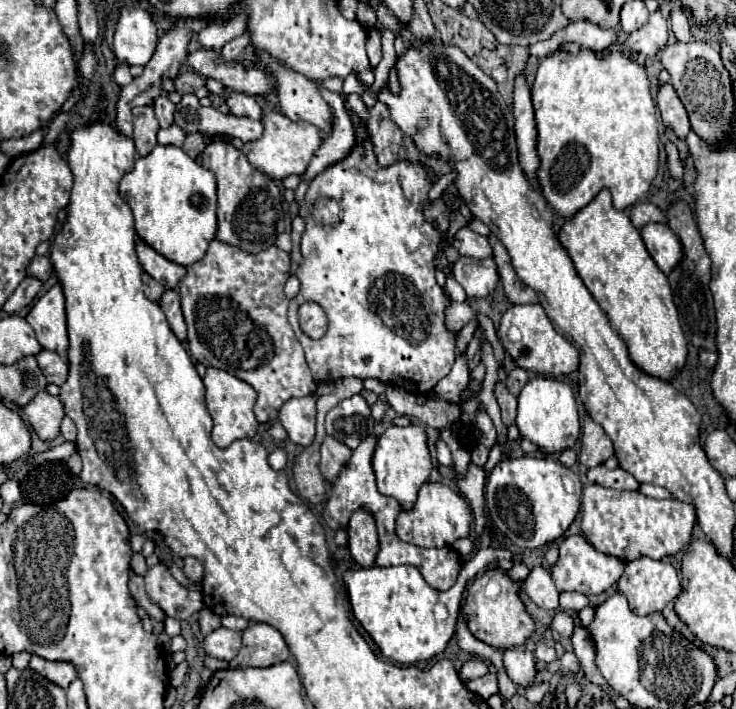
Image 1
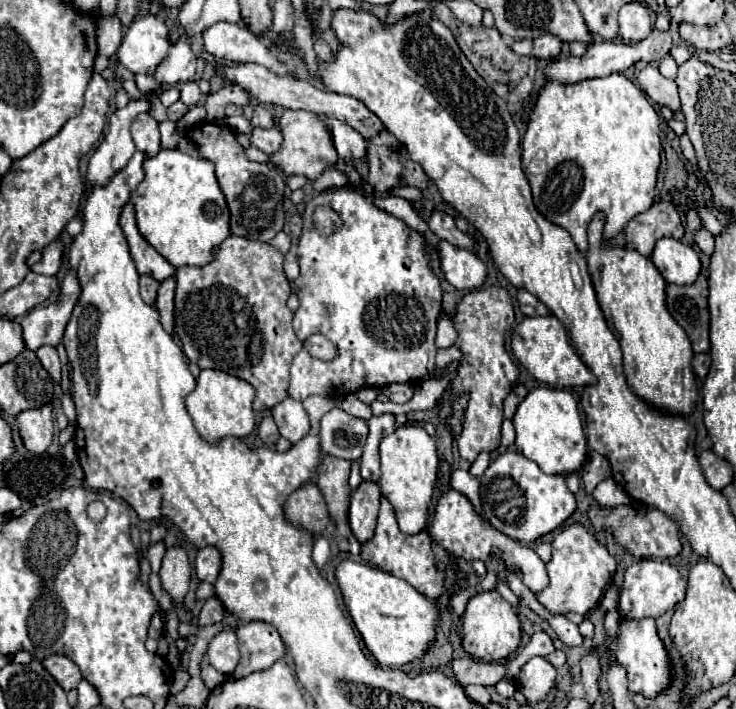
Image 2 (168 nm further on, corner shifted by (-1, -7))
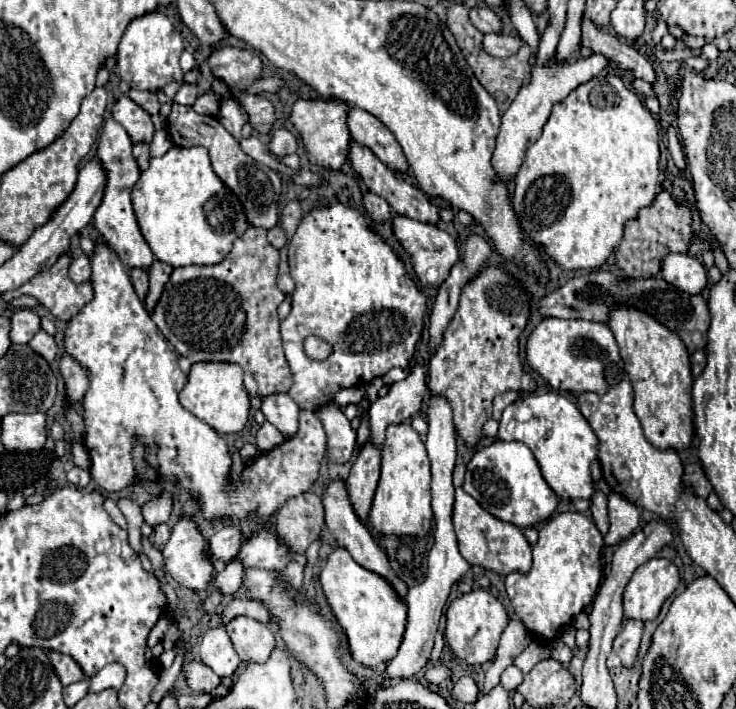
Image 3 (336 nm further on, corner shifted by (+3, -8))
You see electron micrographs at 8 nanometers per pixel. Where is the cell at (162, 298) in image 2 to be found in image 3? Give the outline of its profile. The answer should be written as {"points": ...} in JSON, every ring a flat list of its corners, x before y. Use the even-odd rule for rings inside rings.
{"points":[[155,261,153,267,149,269,149,293,145,297,145,307,147,311,151,313,163,293,163,287,167,283,167,279,171,277,171,267,167,263,161,263,161,261]]}

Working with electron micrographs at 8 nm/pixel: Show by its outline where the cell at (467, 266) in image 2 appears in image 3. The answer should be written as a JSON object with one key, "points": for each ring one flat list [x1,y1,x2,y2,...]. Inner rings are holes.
{"points":[[397,215,393,219,393,231,395,231,395,237,407,249,407,253,411,255,413,269,415,269,415,273,417,273,417,277,419,277,419,281,423,285,439,287,447,279,447,275,451,273,451,267,455,267,455,263,459,263,459,259,461,259,457,241,447,231,443,231,443,229,439,229,435,225,421,223,421,221]]}

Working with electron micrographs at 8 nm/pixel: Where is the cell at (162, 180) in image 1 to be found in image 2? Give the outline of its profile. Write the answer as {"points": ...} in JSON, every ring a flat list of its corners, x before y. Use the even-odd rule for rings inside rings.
{"points":[[173,148,147,158,143,170,145,178,131,198,143,238,175,268,205,266,211,262,219,244,231,236,231,214,217,184,213,162,207,158,193,158]]}

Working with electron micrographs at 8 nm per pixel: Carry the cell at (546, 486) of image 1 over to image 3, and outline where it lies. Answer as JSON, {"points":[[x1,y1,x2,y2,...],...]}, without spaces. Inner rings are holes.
{"points":[[495,441,487,447,477,449,467,463,463,489,493,517,519,529,547,521,559,505,559,497,555,495,555,491,551,491,551,487,547,487,547,481,539,471,539,463,535,463,529,447,517,441]]}

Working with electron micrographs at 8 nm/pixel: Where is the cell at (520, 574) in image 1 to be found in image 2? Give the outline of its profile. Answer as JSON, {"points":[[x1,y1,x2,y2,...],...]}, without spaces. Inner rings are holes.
{"points":[[467,588,458,595,455,595,452,598,450,598,448,607,451,608,452,606,452,609,458,615,462,615,465,611,465,607,467,605,467,602,469,601,469,598,473,597,475,594,476,591,474,588]]}

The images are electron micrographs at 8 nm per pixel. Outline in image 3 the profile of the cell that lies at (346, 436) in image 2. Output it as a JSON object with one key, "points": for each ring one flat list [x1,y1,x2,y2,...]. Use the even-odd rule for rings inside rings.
{"points":[[337,403,317,409,317,417,327,433,327,459,333,463,347,463,355,451,357,433]]}

